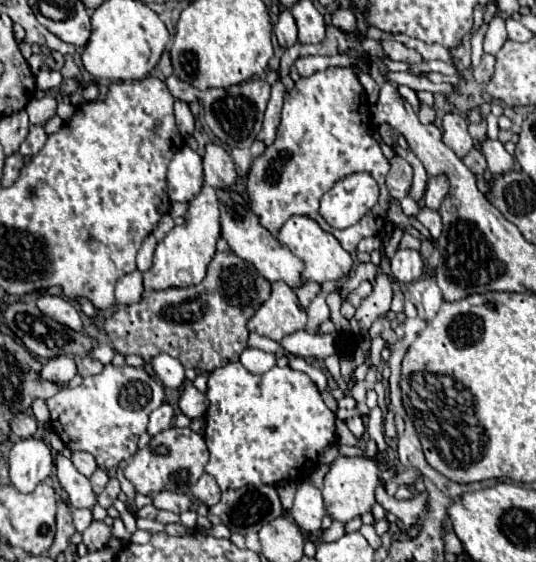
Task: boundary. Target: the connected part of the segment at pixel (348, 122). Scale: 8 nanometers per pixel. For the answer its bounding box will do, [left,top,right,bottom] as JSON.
[248,65,390,255]

